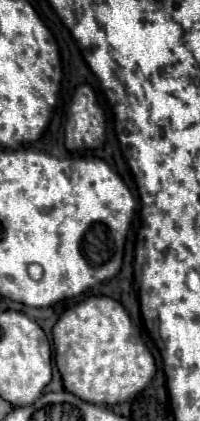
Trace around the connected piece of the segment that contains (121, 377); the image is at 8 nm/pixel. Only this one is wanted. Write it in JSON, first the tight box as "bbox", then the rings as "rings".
{"bbox":[52,297,156,405],"rings":[[[86,297],[74,307],[66,309],[58,323],[52,329],[54,337],[54,349],[56,349],[56,367],[62,375],[64,389],[78,395],[84,401],[96,403],[96,405],[116,405],[124,403],[136,393],[140,393],[156,372],[155,360],[152,353],[146,349],[140,331],[132,325],[126,309],[114,301],[112,297]]]}

